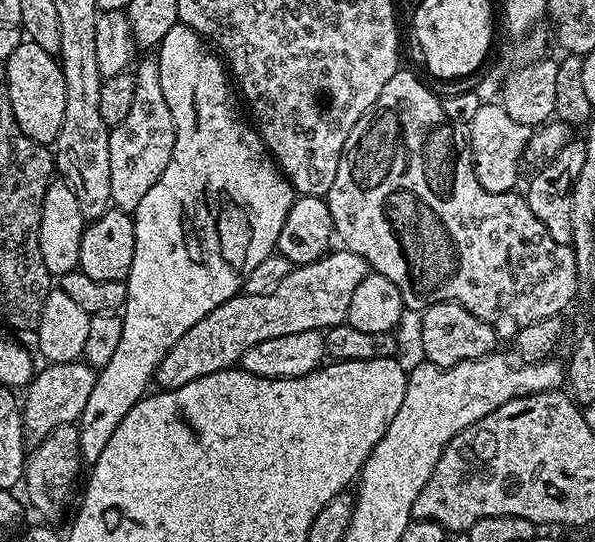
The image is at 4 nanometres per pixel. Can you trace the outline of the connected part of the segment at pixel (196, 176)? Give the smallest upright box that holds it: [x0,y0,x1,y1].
[76,22,296,465]

